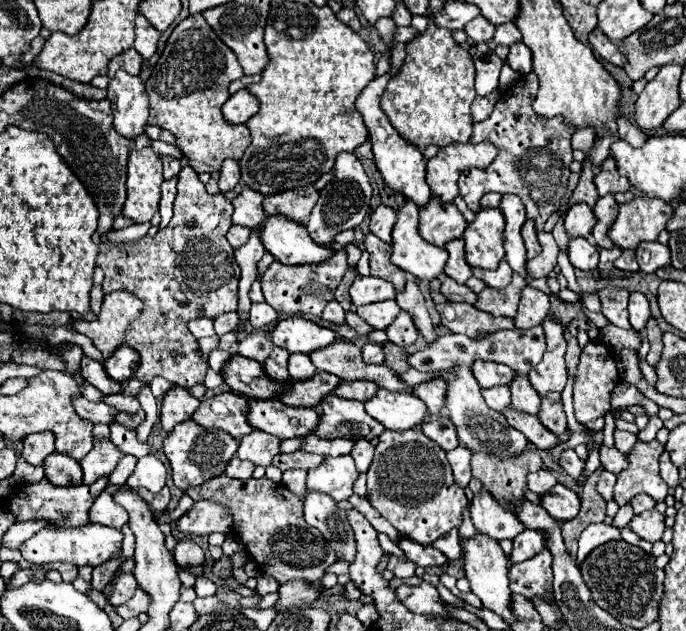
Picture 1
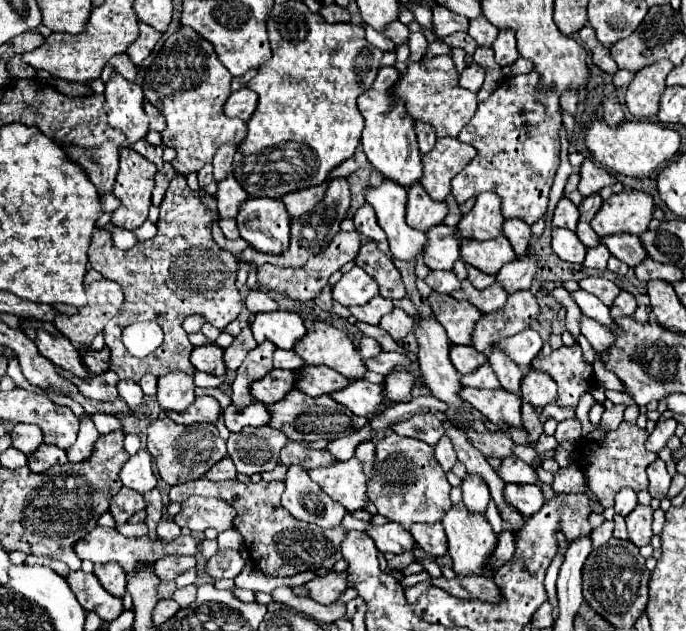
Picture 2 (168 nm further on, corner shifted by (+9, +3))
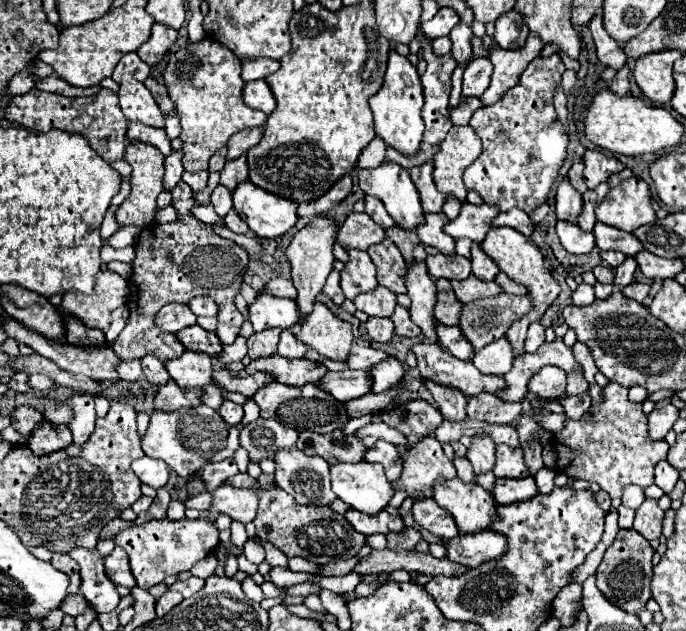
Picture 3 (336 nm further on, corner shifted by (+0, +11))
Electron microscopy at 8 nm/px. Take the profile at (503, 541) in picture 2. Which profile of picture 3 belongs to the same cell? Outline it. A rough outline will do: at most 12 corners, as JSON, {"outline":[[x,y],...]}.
{"outline":[[498,532],[458,534],[448,540],[448,560],[476,568],[502,556]]}

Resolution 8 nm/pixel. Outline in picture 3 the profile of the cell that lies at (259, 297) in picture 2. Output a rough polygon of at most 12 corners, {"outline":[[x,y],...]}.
{"outline":[[274,278],[266,290],[276,296],[296,298],[292,280]]}

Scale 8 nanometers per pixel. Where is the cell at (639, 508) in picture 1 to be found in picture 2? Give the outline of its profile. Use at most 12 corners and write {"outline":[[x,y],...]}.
{"outline":[[621,490],[615,496],[615,512],[627,516],[637,506],[637,492]]}

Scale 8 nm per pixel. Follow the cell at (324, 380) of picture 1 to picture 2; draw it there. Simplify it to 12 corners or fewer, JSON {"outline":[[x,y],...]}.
{"outline":[[271,370],[251,384],[255,400],[271,406],[295,388],[297,370]]}

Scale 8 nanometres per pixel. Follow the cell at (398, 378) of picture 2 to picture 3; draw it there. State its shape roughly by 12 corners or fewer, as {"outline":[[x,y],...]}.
{"outline":[[396,358],[370,368],[372,392],[394,388],[404,374]]}

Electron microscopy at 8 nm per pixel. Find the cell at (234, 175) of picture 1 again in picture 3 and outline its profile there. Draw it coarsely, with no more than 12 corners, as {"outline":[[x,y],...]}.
{"outline":[[246,128],[228,142],[228,160],[262,140],[264,128]]}

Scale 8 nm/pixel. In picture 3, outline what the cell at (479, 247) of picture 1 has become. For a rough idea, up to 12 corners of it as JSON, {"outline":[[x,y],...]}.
{"outline":[[492,228],[482,248],[512,280],[528,286],[532,310],[506,332],[524,354],[528,326],[560,294],[536,244]]}

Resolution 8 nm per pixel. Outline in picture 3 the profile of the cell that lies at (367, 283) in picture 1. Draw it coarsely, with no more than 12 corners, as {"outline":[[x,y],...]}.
{"outline":[[348,250],[342,278],[344,296],[378,286],[368,252]]}

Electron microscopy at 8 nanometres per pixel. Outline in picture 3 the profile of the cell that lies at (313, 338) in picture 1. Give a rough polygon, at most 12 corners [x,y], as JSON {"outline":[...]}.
{"outline":[[266,290],[248,306],[254,332],[292,328],[296,302]]}

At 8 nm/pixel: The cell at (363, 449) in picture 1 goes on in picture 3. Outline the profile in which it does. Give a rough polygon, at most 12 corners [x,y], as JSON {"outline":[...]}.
{"outline":[[380,440],[372,446],[366,462],[384,466],[390,482],[402,472],[402,458],[396,446]]}

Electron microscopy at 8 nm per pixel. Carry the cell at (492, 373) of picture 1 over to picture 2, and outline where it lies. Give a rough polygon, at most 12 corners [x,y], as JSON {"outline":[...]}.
{"outline":[[451,346],[451,362],[461,374],[471,374],[487,356],[473,346]]}

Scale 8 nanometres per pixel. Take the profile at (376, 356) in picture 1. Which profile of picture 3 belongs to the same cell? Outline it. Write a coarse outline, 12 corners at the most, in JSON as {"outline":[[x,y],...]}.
{"outline":[[372,316],[366,330],[374,342],[390,342],[390,318]]}

